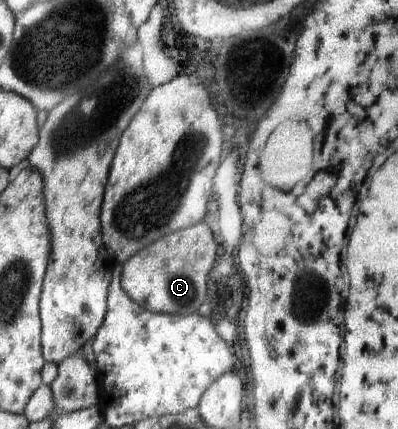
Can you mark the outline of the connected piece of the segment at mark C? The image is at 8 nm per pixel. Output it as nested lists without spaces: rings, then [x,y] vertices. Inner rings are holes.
[[[205,222],[177,230],[137,251],[123,264],[123,290],[139,306],[154,313],[191,314],[207,296],[209,270],[215,264],[215,240]]]

